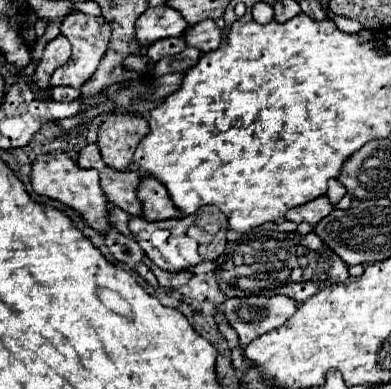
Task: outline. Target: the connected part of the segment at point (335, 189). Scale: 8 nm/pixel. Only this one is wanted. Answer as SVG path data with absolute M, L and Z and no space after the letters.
M333 180L331 184L329 184L329 190L327 190L327 198L331 200L331 204L333 206L337 206L337 202L341 200L345 196L345 188L337 182L337 180Z

